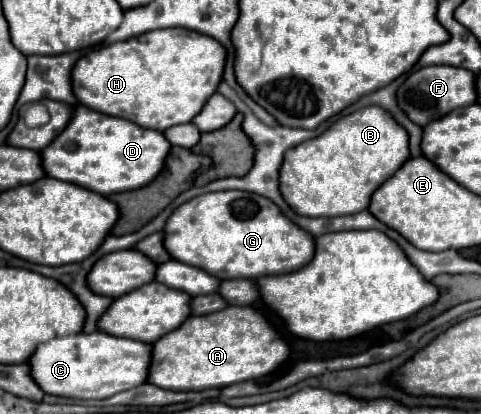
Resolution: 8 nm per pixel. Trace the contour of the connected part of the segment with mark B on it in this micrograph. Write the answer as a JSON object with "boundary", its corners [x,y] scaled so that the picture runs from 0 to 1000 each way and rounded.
{"boundary":[[[765,256],[699,290],[674,324],[590,367],[582,469],[624,522],[694,527],[765,502],[773,464],[848,386],[844,319],[790,256]]]}

